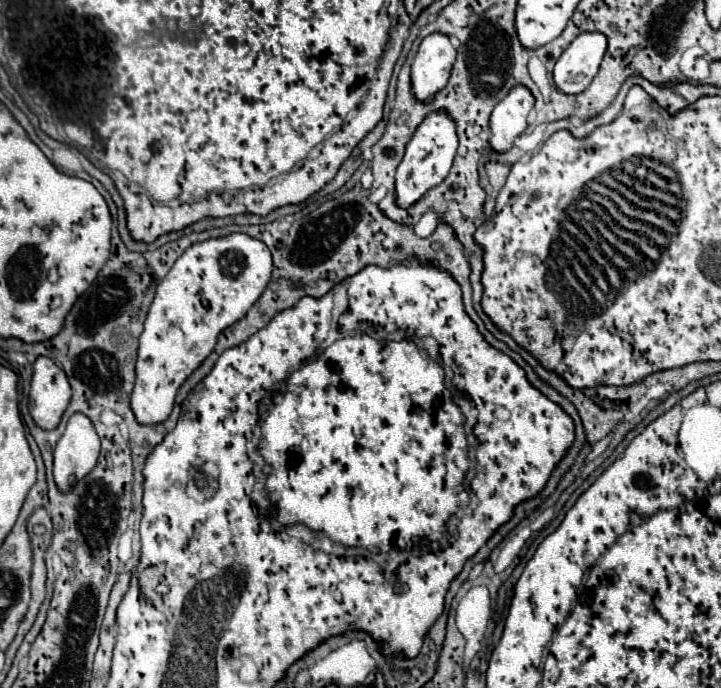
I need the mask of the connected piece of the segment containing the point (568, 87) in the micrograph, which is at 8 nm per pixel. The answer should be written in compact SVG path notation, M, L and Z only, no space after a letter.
M601 32L579 34L555 64L553 80L565 94L583 92L595 78L607 52L607 38Z

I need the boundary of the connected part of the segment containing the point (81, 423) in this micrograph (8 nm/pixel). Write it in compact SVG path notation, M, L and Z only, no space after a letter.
M75 412L69 418L67 428L55 448L53 474L57 486L63 492L73 488L77 480L81 480L93 470L99 458L99 450L101 442L93 422L85 414Z

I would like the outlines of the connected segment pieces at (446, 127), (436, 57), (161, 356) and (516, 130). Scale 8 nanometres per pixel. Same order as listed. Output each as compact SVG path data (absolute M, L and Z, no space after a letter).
M437 110L437 112L427 114L423 118L423 122L417 126L413 138L409 140L405 156L397 168L397 182L395 182L397 204L401 204L403 208L409 208L427 190L441 184L441 180L445 180L445 176L451 170L451 164L453 164L453 158L457 152L457 144L459 144L459 138L457 138L453 118L445 110Z
M433 32L423 38L411 66L413 92L417 100L431 100L435 92L447 84L455 54L457 52L451 46L447 34Z
M233 232L221 238L209 238L205 242L191 244L173 264L169 274L159 282L155 292L155 310L149 308L145 318L145 328L139 338L139 360L137 360L137 382L131 394L131 408L139 424L159 424L163 422L175 402L175 394L185 378L213 352L217 336L229 324L235 324L245 316L245 312L263 294L273 270L273 260L269 248L249 234Z
M513 86L509 94L495 106L491 114L491 148L505 152L513 146L513 140L527 128L527 116L535 104L535 98L527 86Z

